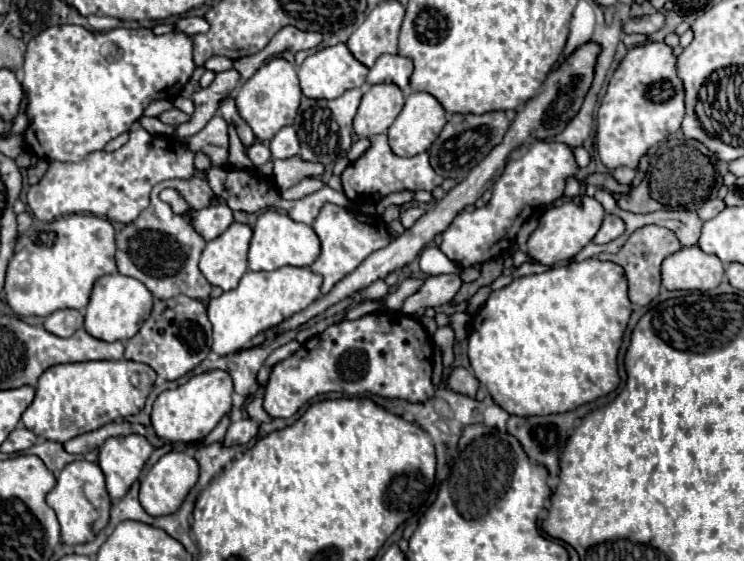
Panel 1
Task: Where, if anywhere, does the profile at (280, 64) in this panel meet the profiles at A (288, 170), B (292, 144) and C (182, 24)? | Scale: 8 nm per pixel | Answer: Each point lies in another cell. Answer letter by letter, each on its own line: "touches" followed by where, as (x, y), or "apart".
A: apart
B: touches (279, 130)
C: apart

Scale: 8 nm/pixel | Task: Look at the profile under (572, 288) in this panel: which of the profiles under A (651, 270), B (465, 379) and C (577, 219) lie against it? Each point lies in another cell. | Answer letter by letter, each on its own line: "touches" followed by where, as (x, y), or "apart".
A: touches (624, 275)
B: touches (475, 377)
C: touches (560, 264)

